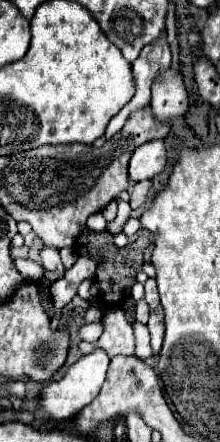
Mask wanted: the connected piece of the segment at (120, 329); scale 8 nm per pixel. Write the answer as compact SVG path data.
M116 309L107 314L103 319L104 331L96 345L90 343L80 343L78 351L80 353L92 353L94 349L104 349L112 359L117 355L134 355L134 335L132 335L132 325L128 323L126 315L122 309Z

